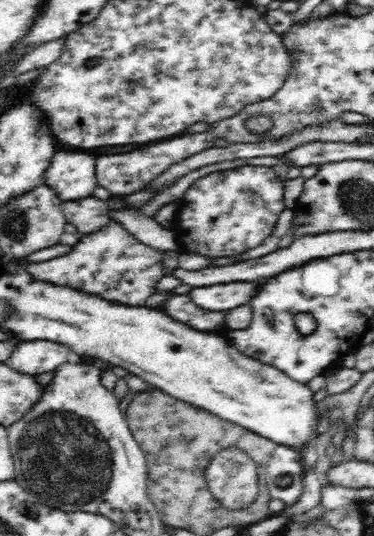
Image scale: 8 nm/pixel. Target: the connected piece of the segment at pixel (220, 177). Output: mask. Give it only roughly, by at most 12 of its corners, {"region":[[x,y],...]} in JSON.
{"region":[[270,166],[212,172],[172,230],[211,259],[260,246],[284,210]]}

